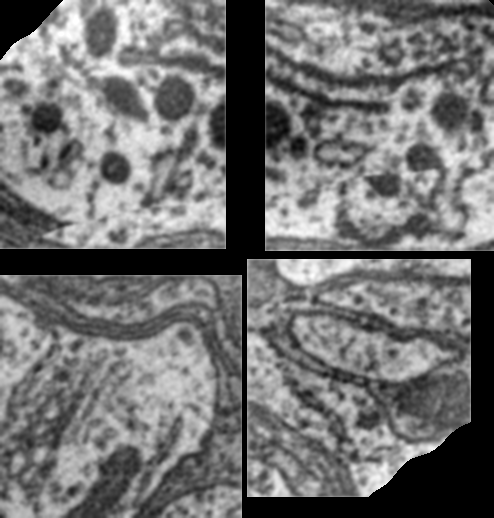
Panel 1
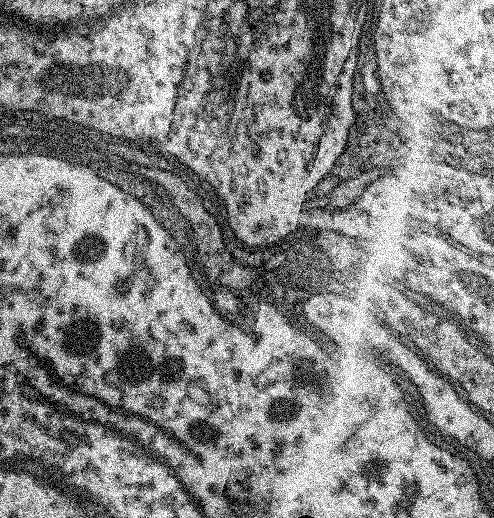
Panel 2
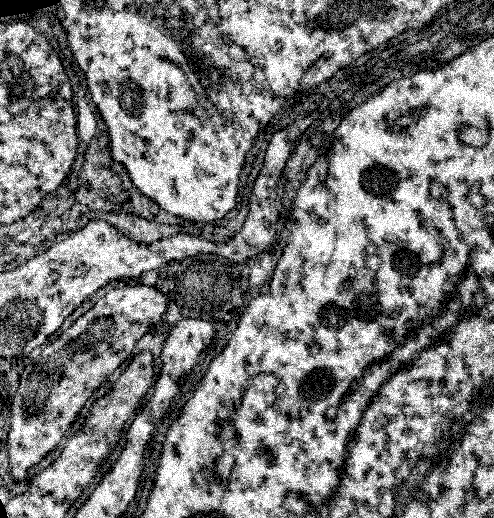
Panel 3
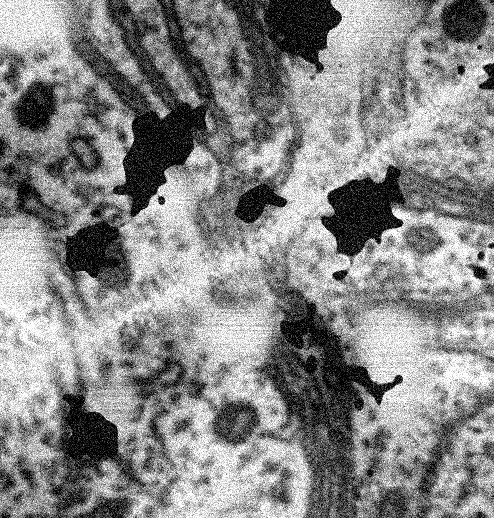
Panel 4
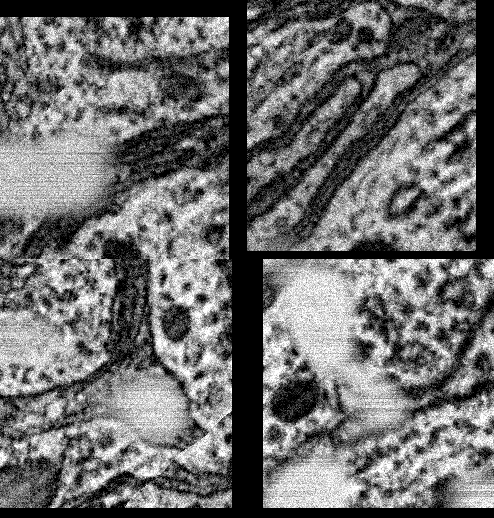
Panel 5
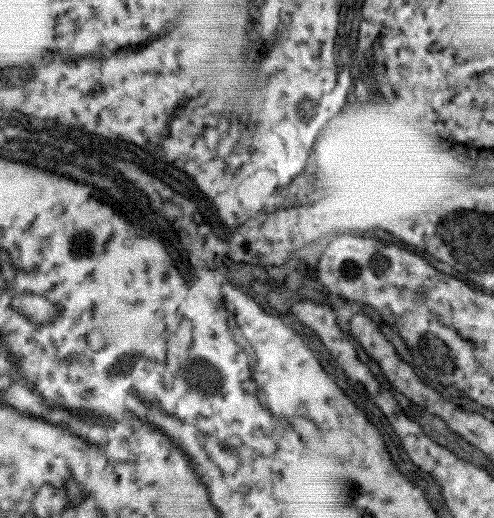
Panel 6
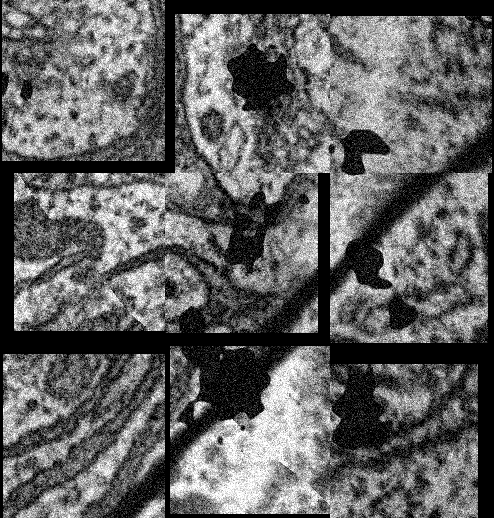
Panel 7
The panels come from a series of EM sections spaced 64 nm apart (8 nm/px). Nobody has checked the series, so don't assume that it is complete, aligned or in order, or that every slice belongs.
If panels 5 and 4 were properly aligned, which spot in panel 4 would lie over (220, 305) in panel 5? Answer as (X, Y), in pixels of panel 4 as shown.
(426, 285)

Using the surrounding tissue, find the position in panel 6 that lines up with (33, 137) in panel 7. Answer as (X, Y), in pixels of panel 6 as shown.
(489, 125)

